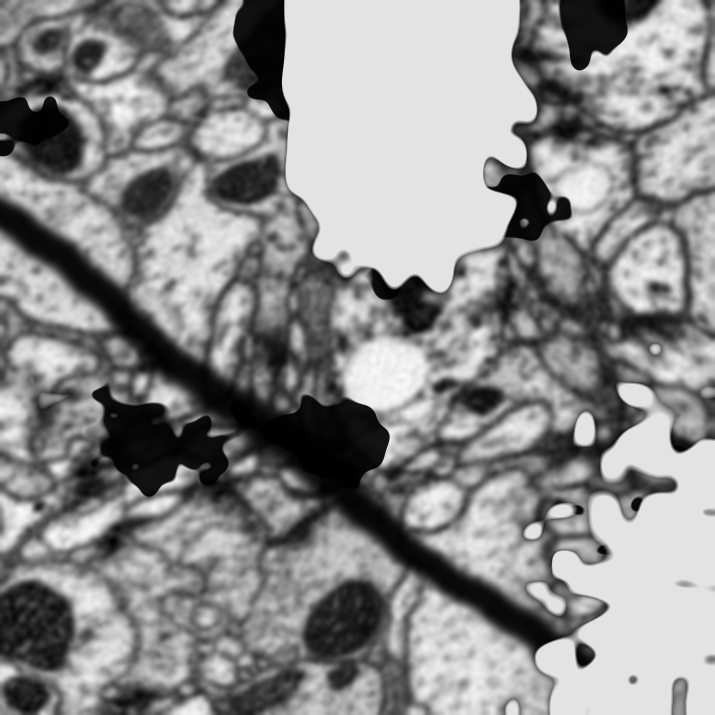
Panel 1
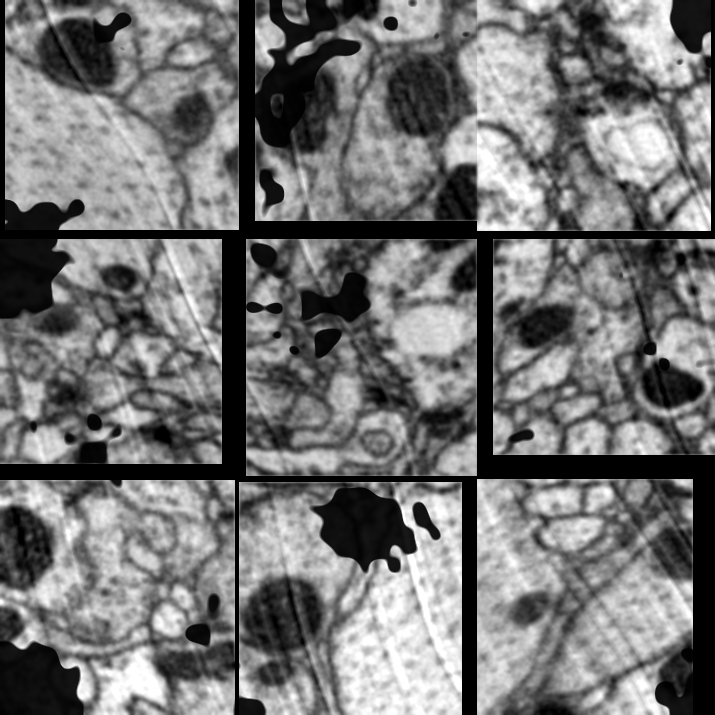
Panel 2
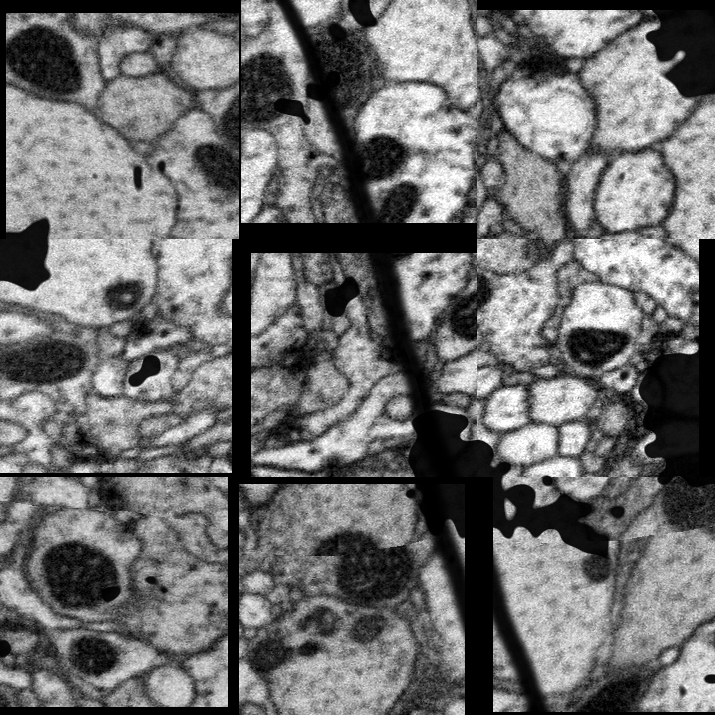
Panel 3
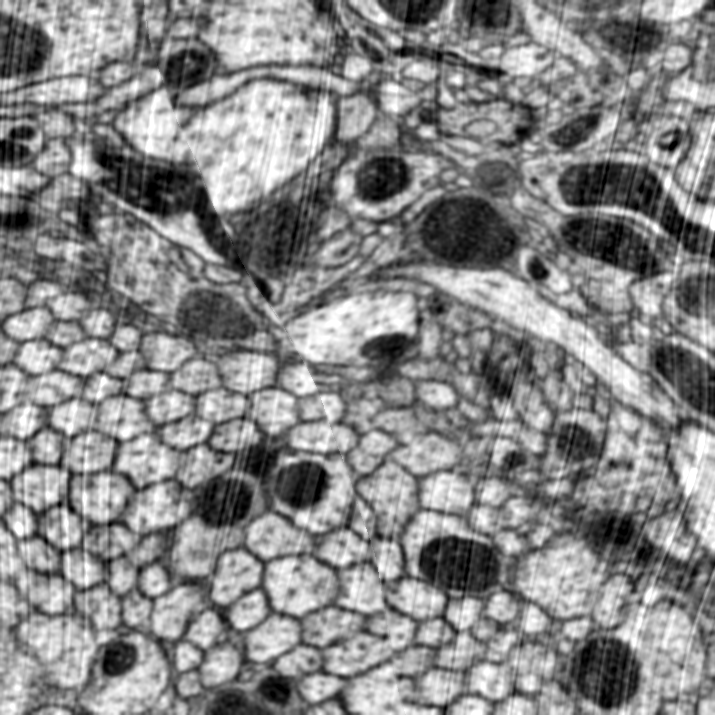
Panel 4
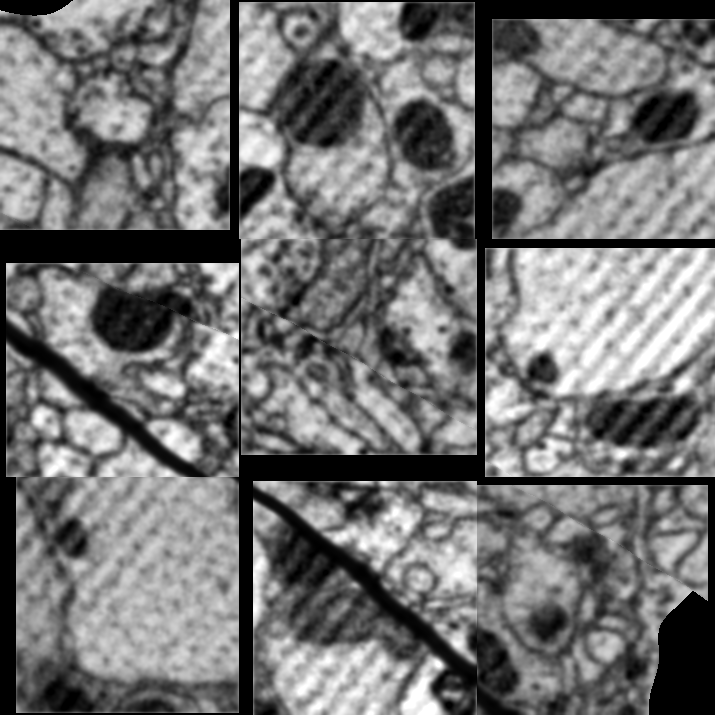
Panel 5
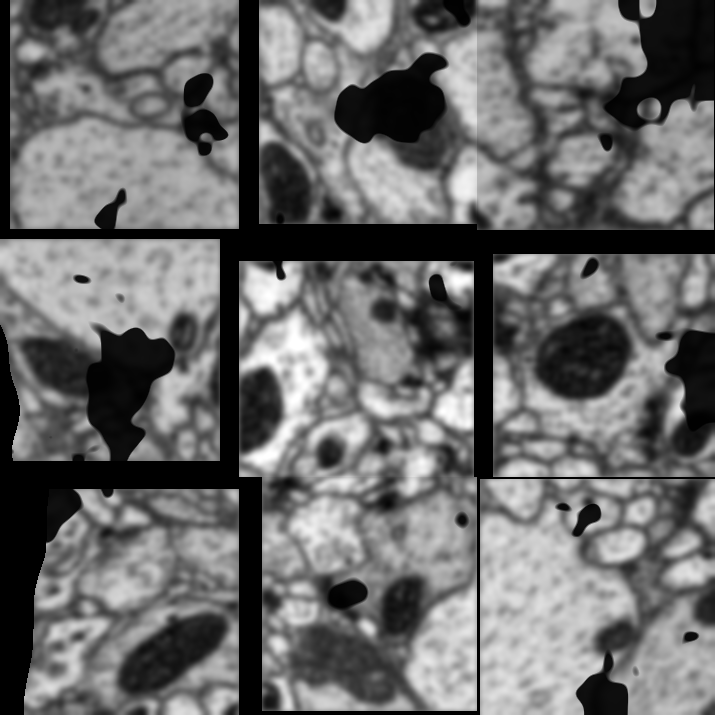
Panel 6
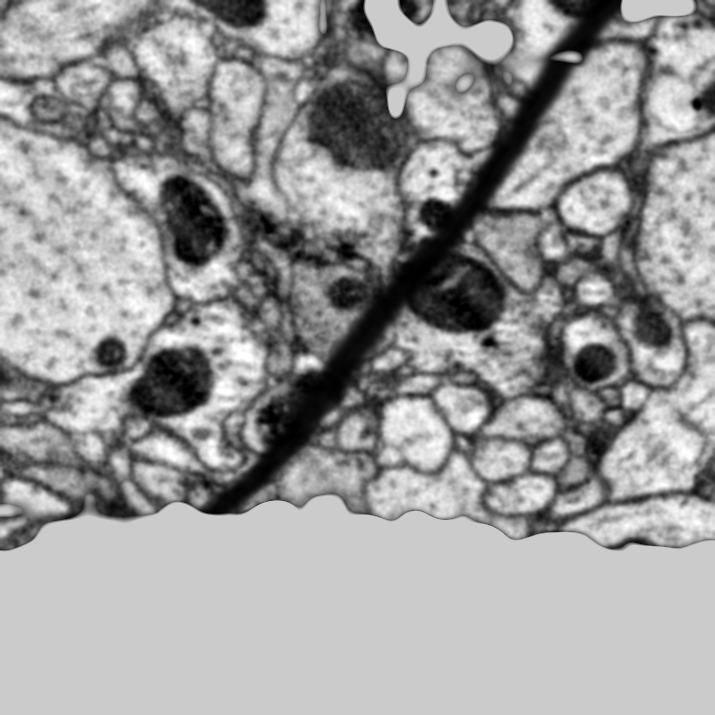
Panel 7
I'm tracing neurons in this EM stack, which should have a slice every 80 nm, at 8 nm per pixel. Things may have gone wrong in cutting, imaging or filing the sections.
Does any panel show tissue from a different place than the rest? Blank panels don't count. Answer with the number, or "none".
4

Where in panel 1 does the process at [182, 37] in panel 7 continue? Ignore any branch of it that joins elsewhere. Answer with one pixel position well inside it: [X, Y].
[228, 135]

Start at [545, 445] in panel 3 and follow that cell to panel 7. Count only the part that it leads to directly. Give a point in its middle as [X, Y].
[496, 459]

